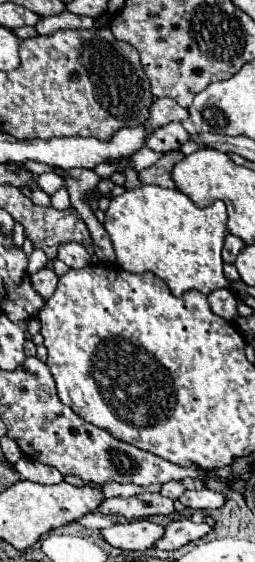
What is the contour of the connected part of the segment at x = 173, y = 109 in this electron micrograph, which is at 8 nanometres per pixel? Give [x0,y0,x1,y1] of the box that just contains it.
[148,97,188,127]

